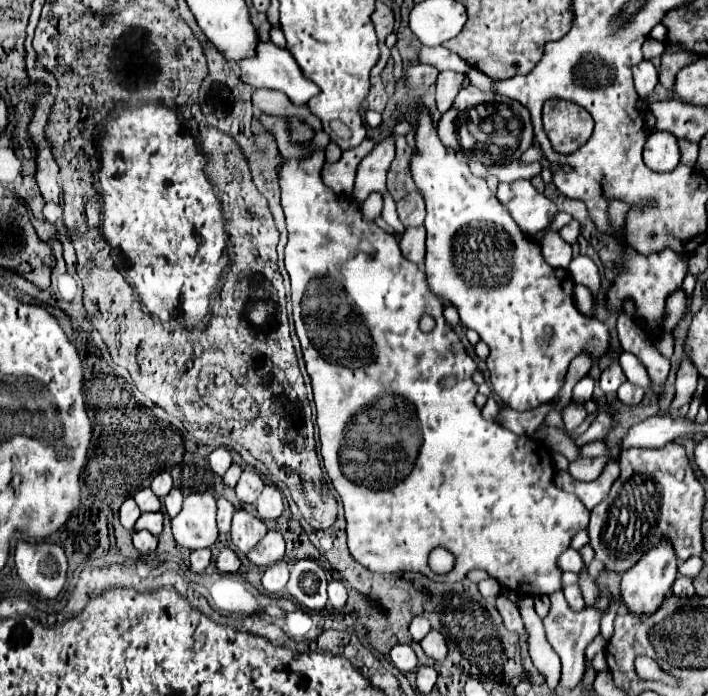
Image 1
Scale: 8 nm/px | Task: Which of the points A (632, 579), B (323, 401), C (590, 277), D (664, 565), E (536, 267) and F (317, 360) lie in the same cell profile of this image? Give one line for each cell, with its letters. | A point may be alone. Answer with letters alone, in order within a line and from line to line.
A D
B F
C
E

